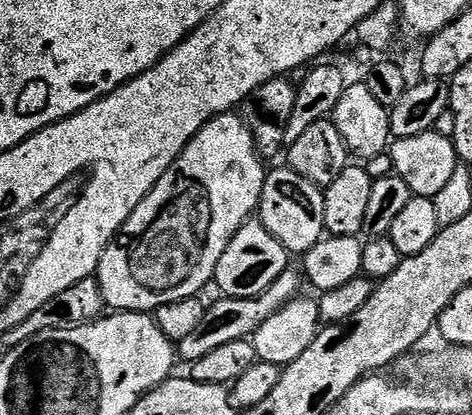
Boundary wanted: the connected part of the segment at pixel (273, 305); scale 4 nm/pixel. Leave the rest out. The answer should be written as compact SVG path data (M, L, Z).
M290 267L283 271L283 275L279 275L279 279L275 279L275 283L271 283L271 287L267 287L267 291L263 291L254 297L226 297L222 296L221 301L217 301L214 305L210 304L205 311L205 322L197 332L187 335L187 339L183 339L179 343L179 357L182 362L192 363L203 359L203 355L207 355L207 351L215 351L215 347L223 347L223 343L232 343L235 339L249 339L255 331L259 331L259 327L263 327L263 323L267 323L267 319L271 319L271 315L275 315L275 311L279 311L287 303L294 301L296 297L302 296L303 277L300 272L295 271L296 268Z

